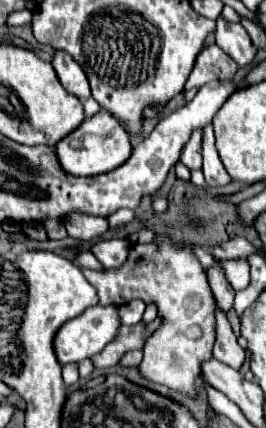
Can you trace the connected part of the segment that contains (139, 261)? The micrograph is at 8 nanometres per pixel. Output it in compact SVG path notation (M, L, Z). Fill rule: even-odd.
M157 233L149 243L133 245L127 261L117 269L83 269L87 281L99 291L99 305L123 305L133 299L157 307L161 325L149 335L143 347L139 373L143 379L165 385L183 397L197 399L195 381L201 377L201 363L213 357L215 343L215 299L207 275L191 247Z

